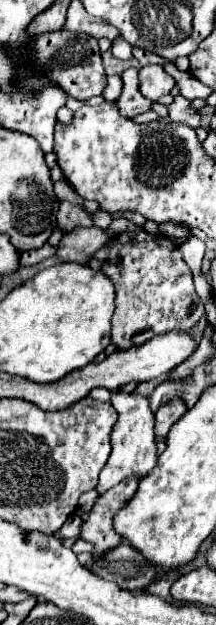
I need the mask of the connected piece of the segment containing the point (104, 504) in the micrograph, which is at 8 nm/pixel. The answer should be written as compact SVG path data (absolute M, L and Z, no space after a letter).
M137 479L123 481L121 485L115 485L113 489L109 489L105 495L97 497L79 535L83 541L95 547L91 553L93 559L103 557L123 541L123 537L119 537L119 533L113 527L113 517L131 501L131 497L137 491L137 483L139 483Z

